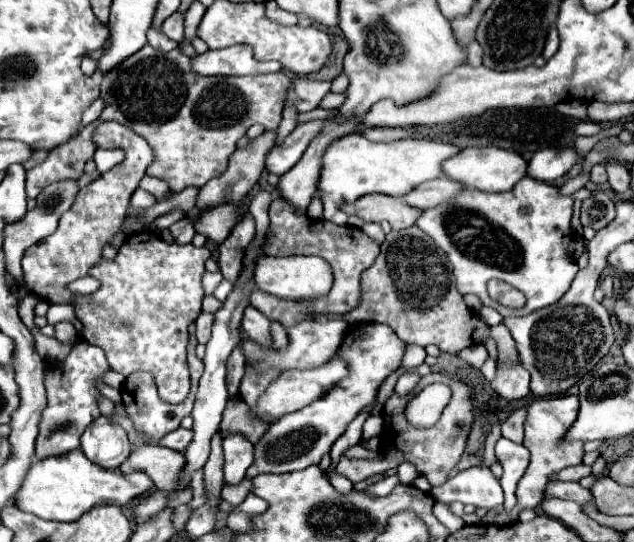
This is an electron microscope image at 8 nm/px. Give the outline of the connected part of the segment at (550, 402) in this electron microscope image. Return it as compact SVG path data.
M555 396L555 398L543 398L543 400L535 400L529 408L527 408L527 422L525 422L525 440L523 446L531 452L531 462L527 472L523 474L523 478L517 484L517 504L515 510L511 510L511 514L507 514L505 510L499 512L495 516L495 524L497 526L507 526L519 520L519 514L523 510L535 510L541 500L543 500L543 490L549 482L549 476L567 468L567 466L577 466L583 460L583 442L567 442L565 434L567 430L573 426L575 418L579 414L579 398L577 396Z

